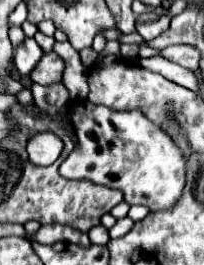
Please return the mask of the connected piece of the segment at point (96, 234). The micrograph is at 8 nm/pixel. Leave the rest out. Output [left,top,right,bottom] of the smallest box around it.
[87,225,109,245]

